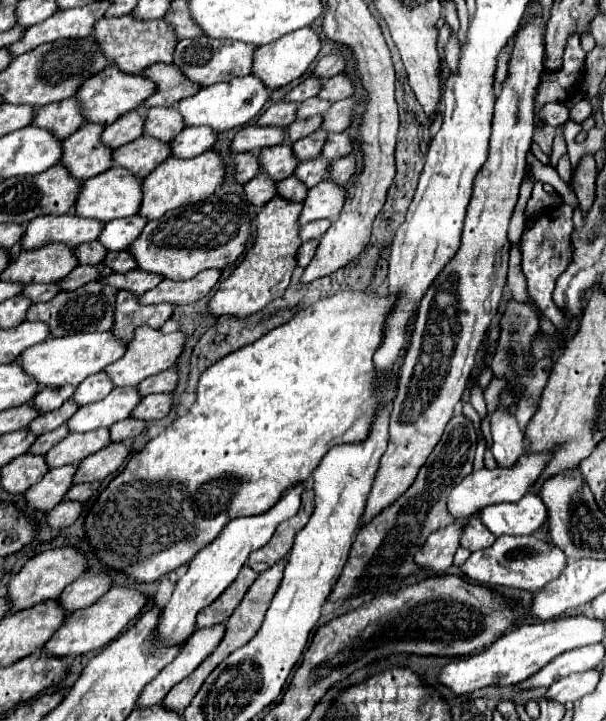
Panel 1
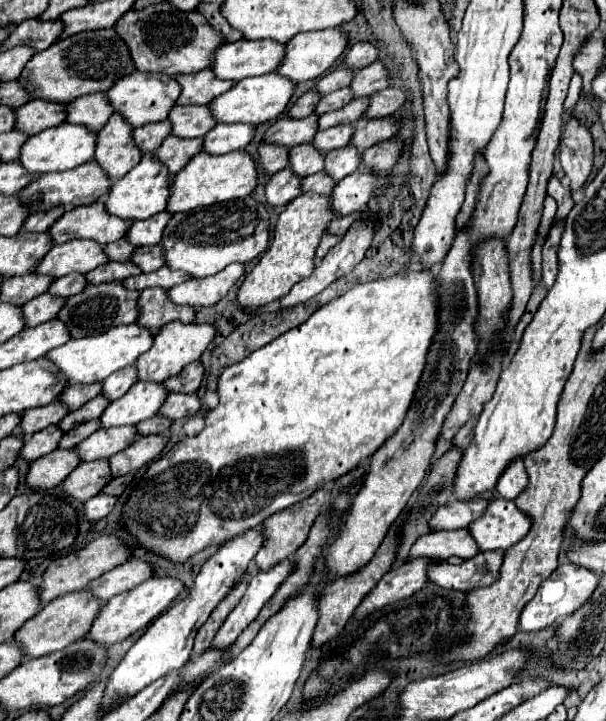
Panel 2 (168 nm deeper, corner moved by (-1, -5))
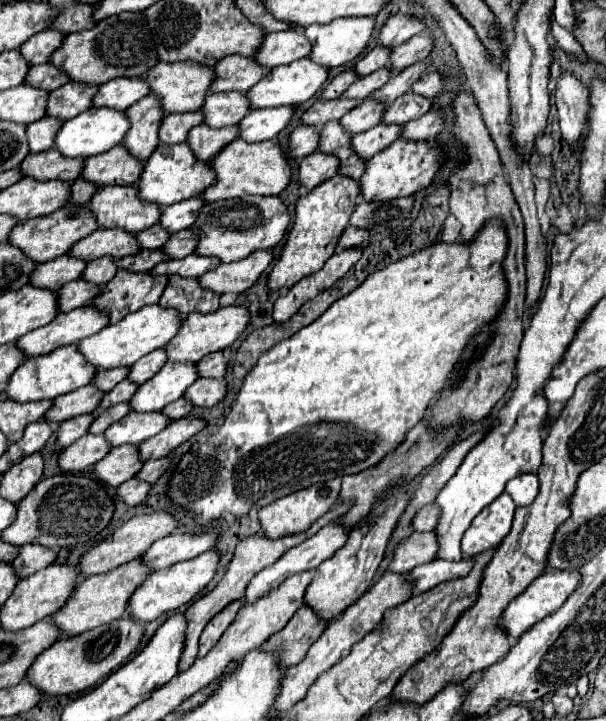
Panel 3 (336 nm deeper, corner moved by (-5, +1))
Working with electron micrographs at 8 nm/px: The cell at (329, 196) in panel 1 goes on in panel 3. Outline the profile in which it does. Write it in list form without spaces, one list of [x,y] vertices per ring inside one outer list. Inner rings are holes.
[[[396,140],[386,150],[378,152],[370,160],[366,160],[364,174],[360,178],[360,200],[366,202],[384,202],[400,196],[412,196],[414,192],[426,188],[436,170],[438,162],[444,160],[444,154],[440,148],[434,146],[434,142],[412,142],[412,140]]]

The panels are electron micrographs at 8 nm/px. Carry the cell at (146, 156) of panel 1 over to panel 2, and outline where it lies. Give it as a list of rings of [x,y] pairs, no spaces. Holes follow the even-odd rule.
[[[168,136],[162,146],[154,152],[160,162],[164,162],[172,176],[176,176],[196,154],[202,152],[202,138],[176,138]]]

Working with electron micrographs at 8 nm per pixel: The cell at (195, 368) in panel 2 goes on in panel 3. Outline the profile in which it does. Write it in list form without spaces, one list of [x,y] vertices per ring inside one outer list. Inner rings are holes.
[[[212,352],[204,356],[196,366],[200,378],[222,378],[226,372],[226,362],[222,360],[222,352]]]

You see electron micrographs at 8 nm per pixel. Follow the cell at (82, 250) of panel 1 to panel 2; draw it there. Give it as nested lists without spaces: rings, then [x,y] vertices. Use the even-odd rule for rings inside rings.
[[[122,238],[122,240],[116,240],[116,242],[108,244],[104,250],[106,250],[106,254],[108,254],[110,260],[126,262],[126,260],[132,258],[132,250],[136,250],[136,248],[126,238]]]

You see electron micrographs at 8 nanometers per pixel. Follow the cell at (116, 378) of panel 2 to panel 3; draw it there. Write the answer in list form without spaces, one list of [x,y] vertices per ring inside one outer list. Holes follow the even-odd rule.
[[[154,350],[154,352],[142,356],[136,364],[132,364],[130,374],[128,374],[128,380],[130,380],[132,384],[144,384],[144,382],[150,380],[164,364],[166,364],[164,350]]]

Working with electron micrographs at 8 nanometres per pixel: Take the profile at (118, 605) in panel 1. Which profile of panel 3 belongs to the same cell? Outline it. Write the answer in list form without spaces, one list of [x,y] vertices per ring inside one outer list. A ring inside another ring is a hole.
[[[208,550],[192,560],[186,562],[178,562],[166,570],[158,570],[154,574],[150,574],[132,594],[132,598],[128,600],[126,606],[126,618],[138,620],[138,622],[152,622],[156,620],[160,614],[176,610],[184,604],[188,604],[214,576],[214,572],[218,570],[218,554],[214,550]]]

